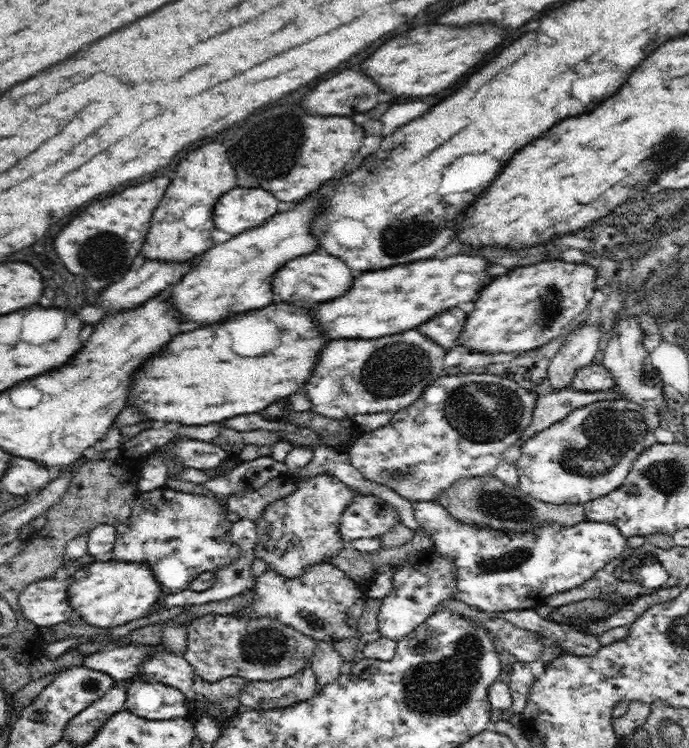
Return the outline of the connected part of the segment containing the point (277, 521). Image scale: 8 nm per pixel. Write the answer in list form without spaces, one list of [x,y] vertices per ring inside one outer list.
[[[320,474],[306,479],[295,479],[296,490],[281,500],[270,504],[260,518],[254,520],[258,533],[254,546],[254,558],[264,561],[269,569],[285,578],[300,578],[310,565],[328,563],[329,560],[340,552],[345,546],[339,533],[340,521],[344,510],[355,502],[356,491],[338,478]]]

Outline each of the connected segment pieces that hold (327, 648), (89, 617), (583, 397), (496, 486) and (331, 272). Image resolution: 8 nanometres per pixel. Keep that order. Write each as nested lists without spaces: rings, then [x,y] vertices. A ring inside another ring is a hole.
[[[317,641],[315,653],[311,658],[310,665],[316,675],[316,690],[334,682],[341,675],[343,658],[332,643],[332,641]]]
[[[116,559],[94,561],[77,570],[70,579],[70,606],[92,626],[114,628],[148,615],[148,610],[160,596],[160,586],[150,567],[142,562],[122,562]]]
[[[570,386],[564,387],[563,389],[557,391],[554,391],[554,389],[552,389],[552,391],[546,392],[546,394],[537,395],[536,406],[531,423],[528,425],[528,428],[524,430],[524,434],[522,434],[522,440],[519,443],[533,438],[534,436],[536,436],[536,434],[539,434],[541,430],[544,430],[544,428],[548,428],[548,426],[552,426],[552,423],[554,422],[558,422],[559,420],[566,418],[568,414],[570,414],[577,408],[592,404],[592,402],[608,400],[608,398],[616,399],[619,398],[619,395],[620,389],[618,389],[618,387],[616,386],[612,387],[610,390],[602,392],[574,390]]]
[[[494,474],[462,478],[444,492],[440,492],[436,502],[446,508],[457,521],[504,532],[530,530],[530,528],[538,528],[538,524],[544,524],[544,522],[555,522],[560,526],[574,526],[579,522],[584,522],[587,516],[584,506],[580,504],[544,503],[519,488],[498,481]]]
[[[306,254],[304,258],[296,258],[292,262],[286,262],[280,272],[276,272],[276,278],[272,280],[274,294],[280,294],[284,302],[304,302],[304,306],[318,306],[324,300],[332,300],[342,296],[352,286],[352,274],[350,268],[330,254]],[[306,282],[312,290],[310,294],[300,294],[298,284]]]

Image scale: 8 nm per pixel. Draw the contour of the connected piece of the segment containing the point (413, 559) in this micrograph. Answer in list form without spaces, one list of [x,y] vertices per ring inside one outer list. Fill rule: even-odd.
[[[414,551],[404,560],[393,566],[394,578],[392,590],[382,599],[377,614],[378,631],[381,636],[398,642],[420,626],[434,614],[438,604],[454,597],[456,590],[457,568],[448,557],[438,551]]]

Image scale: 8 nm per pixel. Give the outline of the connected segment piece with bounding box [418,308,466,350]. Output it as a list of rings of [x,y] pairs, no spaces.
[[[452,308],[436,316],[434,320],[424,322],[424,326],[418,326],[418,330],[426,338],[436,340],[444,350],[450,350],[458,346],[458,334],[462,332],[464,324],[466,324],[466,312],[460,308]]]

